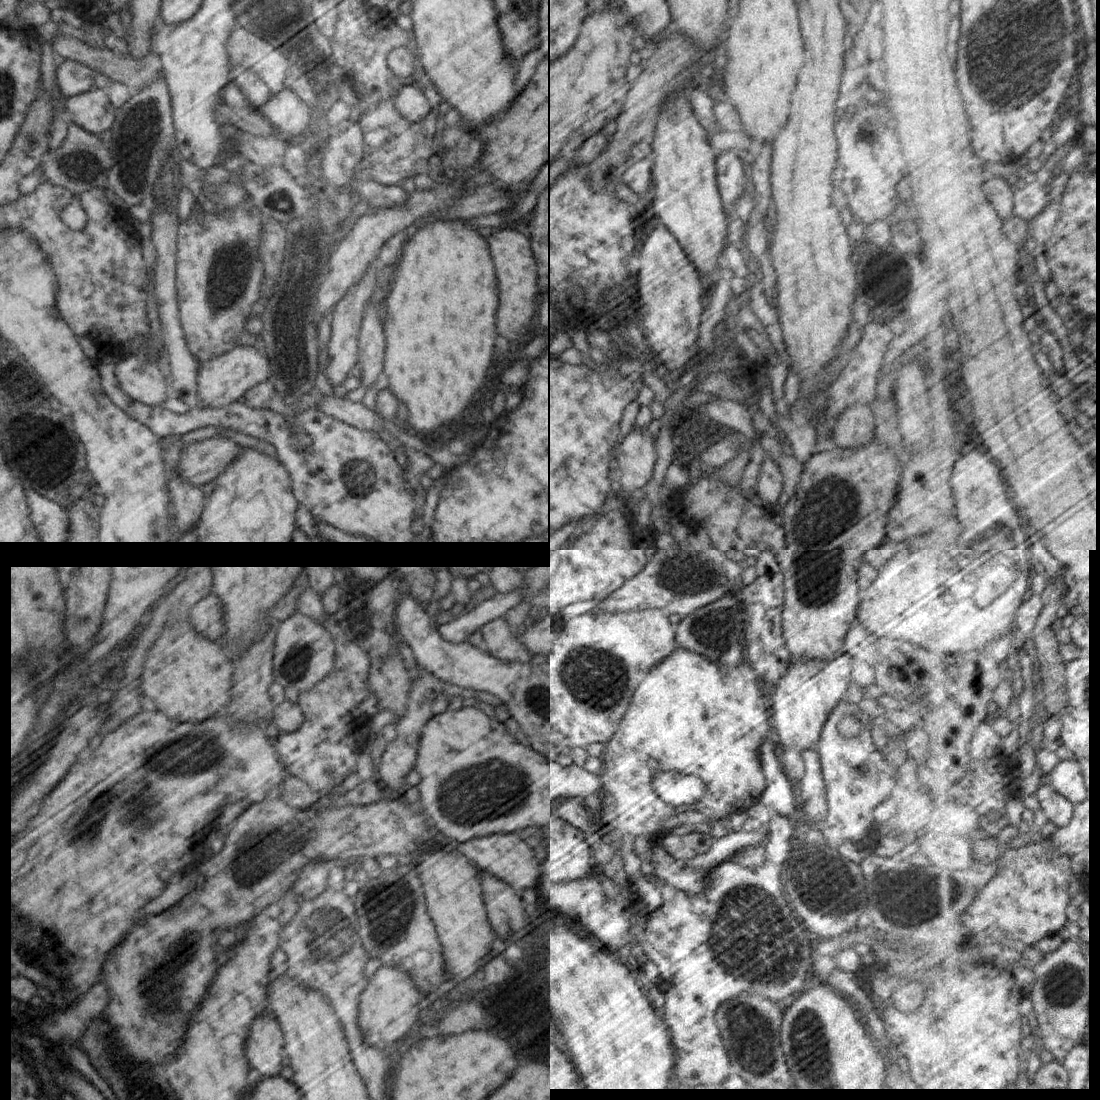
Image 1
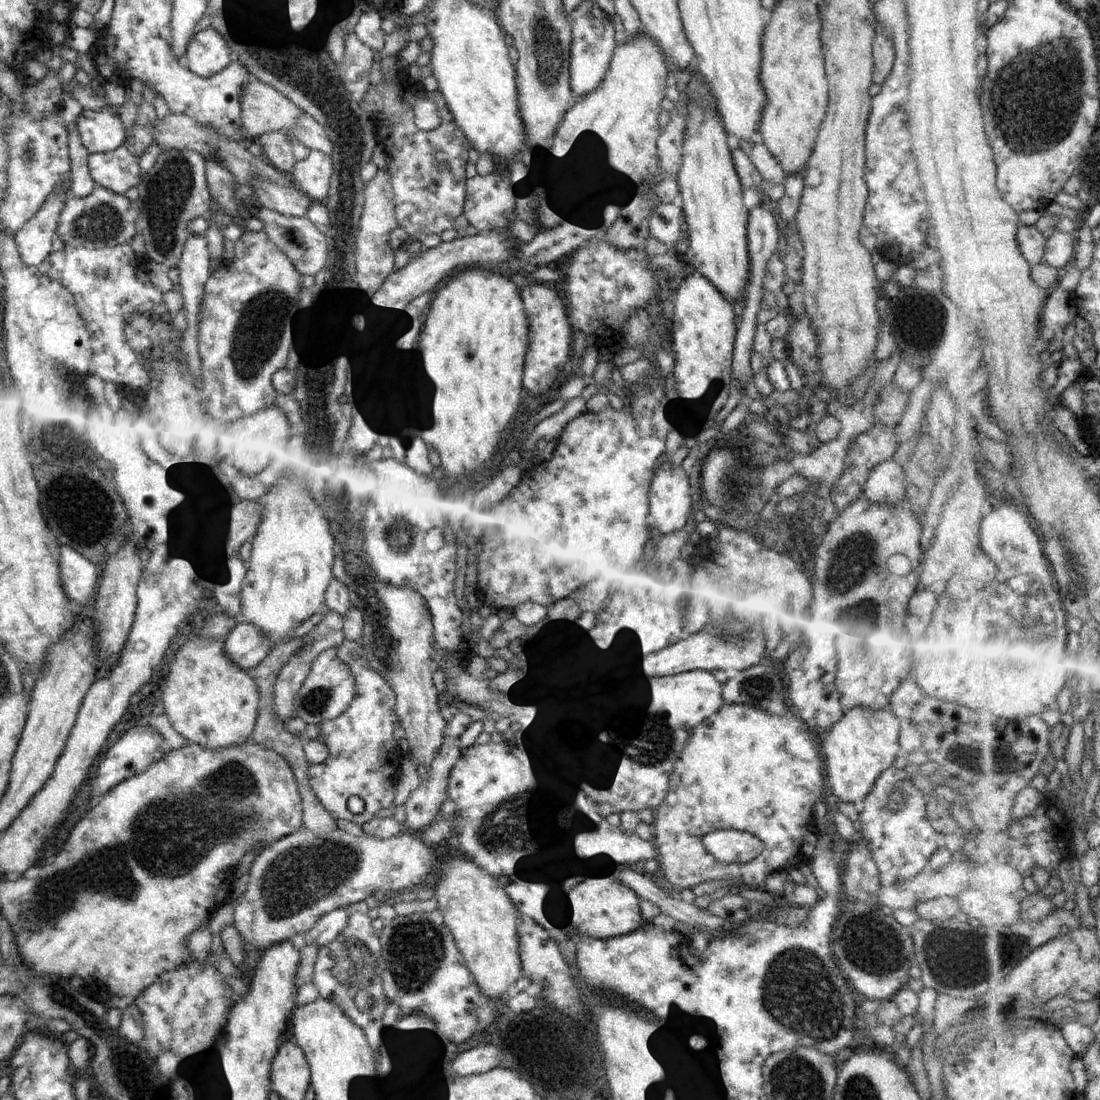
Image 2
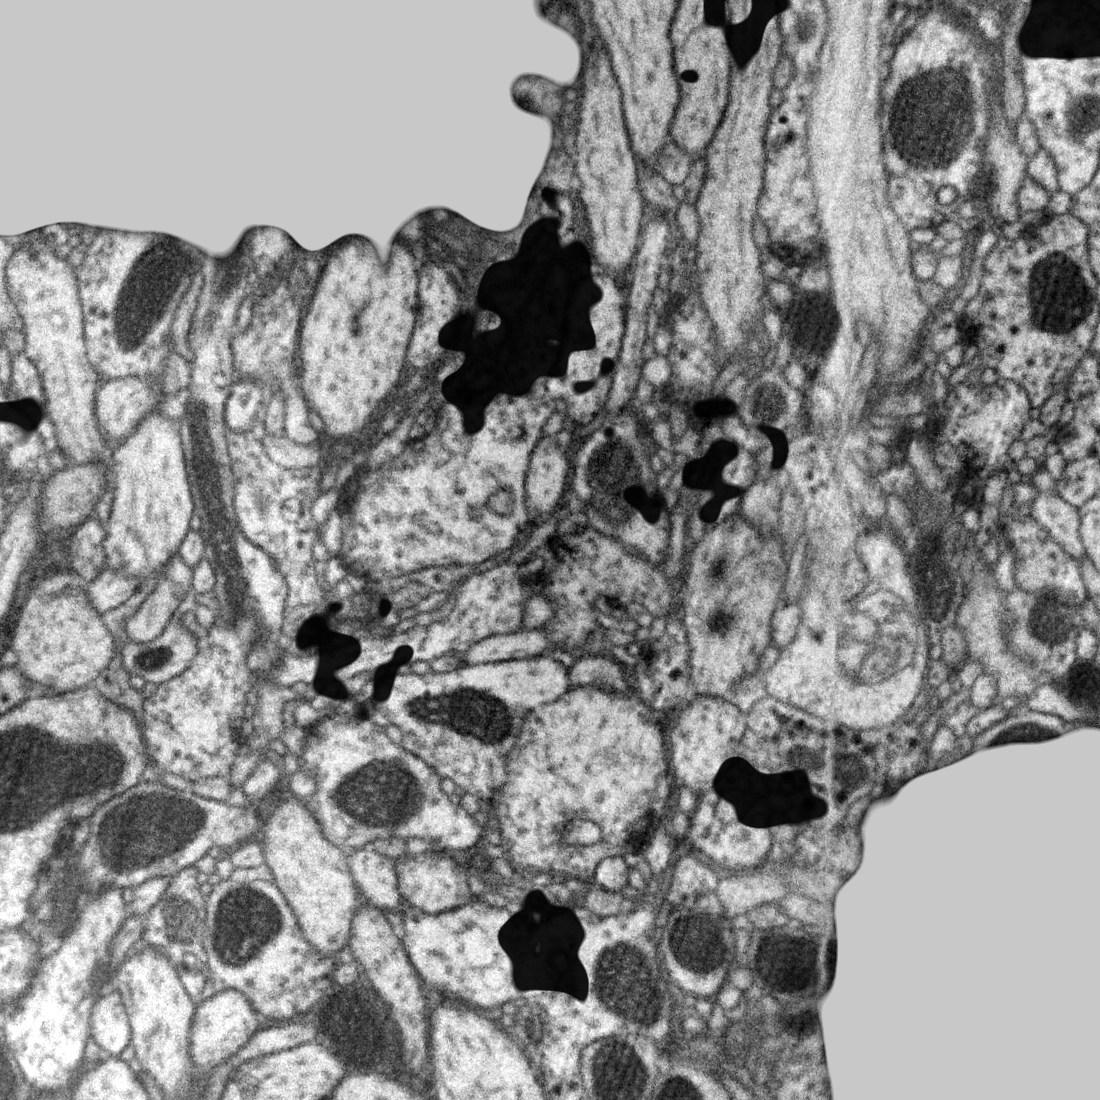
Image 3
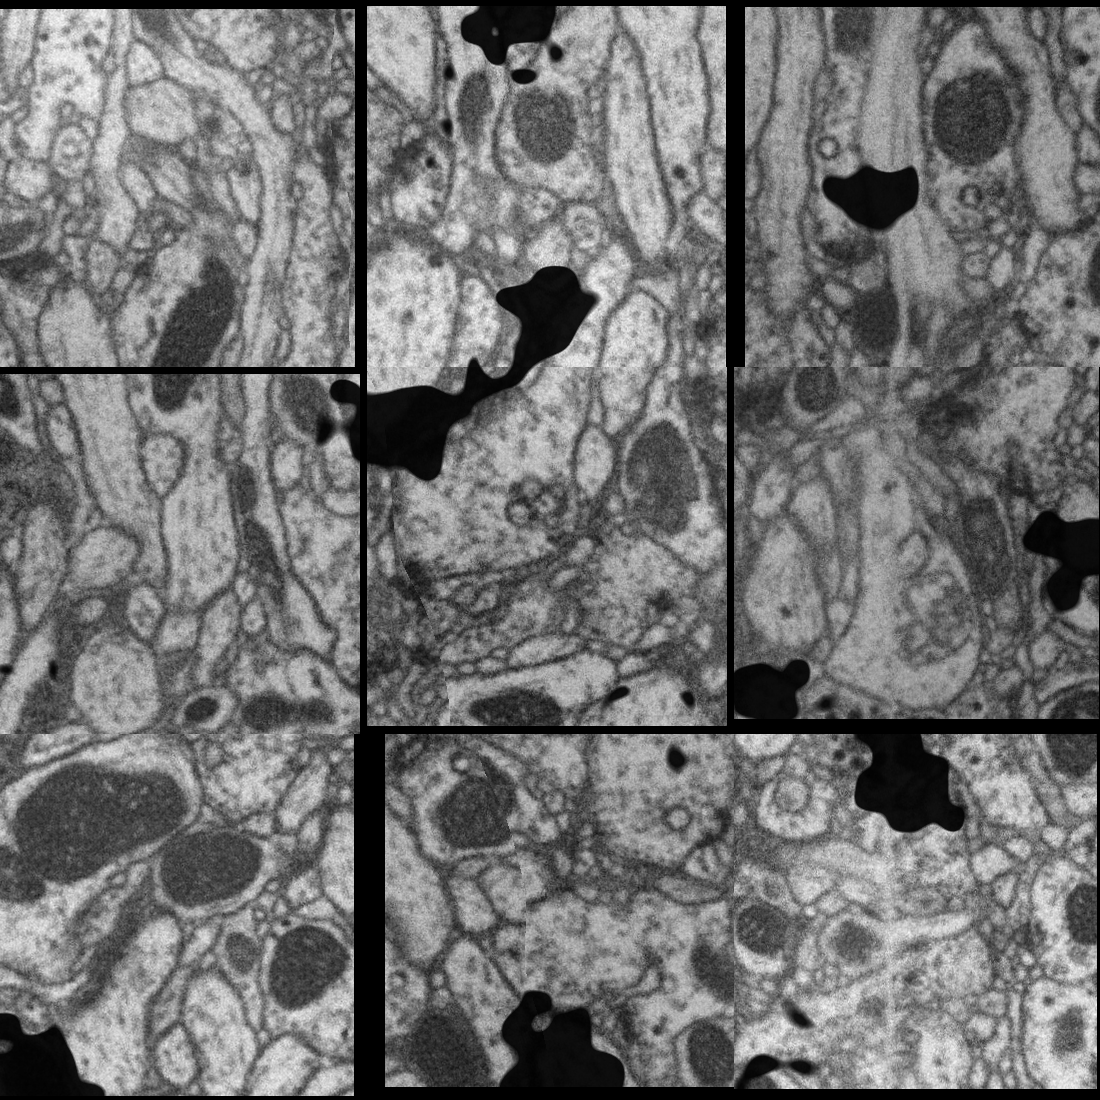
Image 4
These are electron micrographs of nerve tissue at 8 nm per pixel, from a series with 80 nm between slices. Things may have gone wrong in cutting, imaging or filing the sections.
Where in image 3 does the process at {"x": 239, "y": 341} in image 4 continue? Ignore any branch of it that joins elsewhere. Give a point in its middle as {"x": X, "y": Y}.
{"x": 182, "y": 322}

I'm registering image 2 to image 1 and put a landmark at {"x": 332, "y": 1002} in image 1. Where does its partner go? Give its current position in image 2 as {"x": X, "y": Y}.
{"x": 359, "y": 1036}

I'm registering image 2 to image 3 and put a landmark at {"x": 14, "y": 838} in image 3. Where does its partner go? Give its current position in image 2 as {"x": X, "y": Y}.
{"x": 180, "y": 890}

